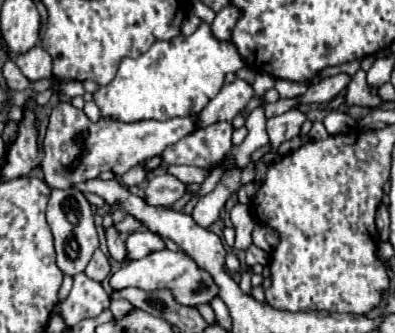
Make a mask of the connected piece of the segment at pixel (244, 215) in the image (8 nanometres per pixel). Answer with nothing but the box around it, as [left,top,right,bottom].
[231,204,257,250]

